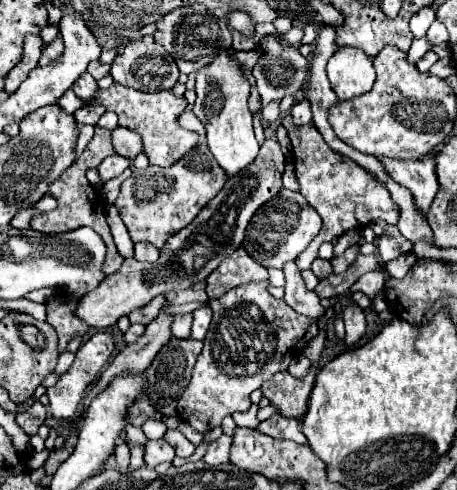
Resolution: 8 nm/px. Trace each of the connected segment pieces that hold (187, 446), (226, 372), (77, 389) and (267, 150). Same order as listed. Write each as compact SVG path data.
M168 429L166 435L164 435L164 439L168 439L168 443L176 449L176 455L184 457L184 459L190 457L194 453L194 449L196 449L178 429Z
M244 283L228 291L224 297L214 299L208 303L214 311L212 327L208 329L208 335L204 339L204 349L200 353L200 359L194 365L190 385L186 387L184 395L178 403L178 415L182 421L188 421L198 433L206 433L214 427L220 427L222 419L226 415L232 415L236 411L250 409L250 393L260 389L264 381L268 381L274 373L286 371L290 361L302 353L306 343L318 333L316 321L308 319L296 311L292 311L282 299L274 299L268 293L268 283Z
M96 333L92 335L76 353L76 359L72 363L72 367L58 377L58 383L54 387L50 387L46 391L48 399L50 399L50 413L54 419L74 419L80 411L80 403L82 403L82 397L88 389L88 385L94 383L94 379L98 377L98 373L102 371L102 367L106 365L108 357L112 355L114 351L114 339L110 333Z
M267 139L260 147L258 157L248 165L240 175L234 175L226 181L222 191L196 215L196 219L172 235L160 249L160 257L154 263L162 269L152 269L152 263L140 263L136 259L126 259L122 267L108 275L96 291L86 293L74 311L74 315L90 327L106 329L116 325L122 315L144 307L156 295L168 291L180 291L194 287L198 281L204 281L230 253L234 253L244 239L244 231L256 213L256 209L272 199L282 189L284 173L284 155L276 139Z

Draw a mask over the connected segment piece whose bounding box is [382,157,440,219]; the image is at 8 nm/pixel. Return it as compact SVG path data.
M382 159L386 165L386 171L392 175L396 183L410 189L414 195L414 207L420 211L420 215L426 219L430 205L440 189L438 175L436 175L436 161L430 159L418 159L418 161L400 161L400 159Z

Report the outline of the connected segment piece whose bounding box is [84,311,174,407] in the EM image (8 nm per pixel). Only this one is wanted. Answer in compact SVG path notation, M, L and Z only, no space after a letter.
M160 311L160 315L146 325L146 333L132 345L126 345L108 365L108 369L100 375L100 379L94 383L94 387L88 391L84 399L84 407L88 407L88 399L92 395L98 395L104 391L104 387L112 381L112 375L120 375L120 371L146 371L152 359L158 355L158 351L172 339L172 313Z

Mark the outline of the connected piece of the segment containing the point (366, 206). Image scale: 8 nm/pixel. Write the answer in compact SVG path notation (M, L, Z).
M290 115L284 117L282 125L288 129L294 153L296 179L300 183L300 193L304 199L322 215L322 229L310 241L306 251L296 259L300 269L310 269L312 261L318 257L318 247L324 241L334 241L350 229L360 229L370 225L374 219L384 219L386 223L396 223L396 205L392 203L386 187L380 187L360 165L352 159L332 151L316 127L294 127Z

